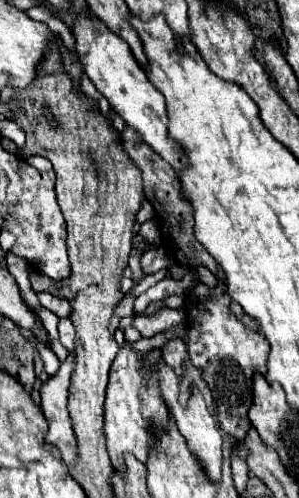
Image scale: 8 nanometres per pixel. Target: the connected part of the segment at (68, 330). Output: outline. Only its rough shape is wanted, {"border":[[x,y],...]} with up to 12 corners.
{"border":[[60,319],[60,343],[74,349],[74,325]]}

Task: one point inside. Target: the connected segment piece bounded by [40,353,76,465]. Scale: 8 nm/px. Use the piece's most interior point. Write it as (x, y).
(54, 394)

